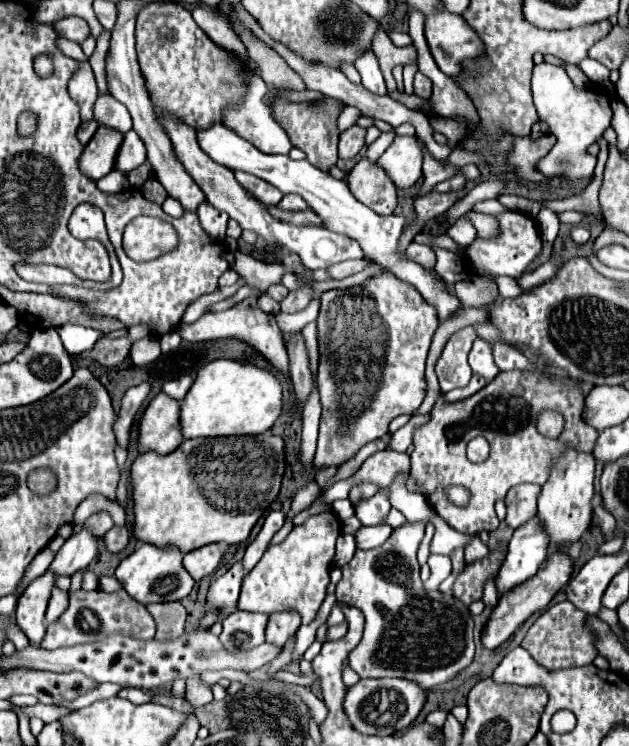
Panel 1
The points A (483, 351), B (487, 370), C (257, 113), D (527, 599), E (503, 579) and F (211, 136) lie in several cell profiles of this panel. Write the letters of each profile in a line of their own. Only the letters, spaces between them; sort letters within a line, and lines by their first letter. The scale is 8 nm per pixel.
A B
C
D
E
F

